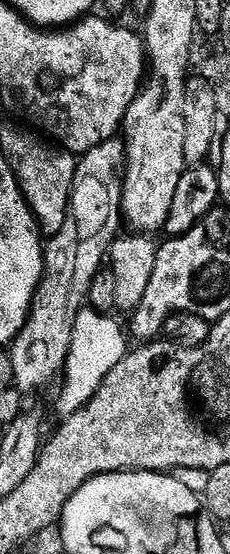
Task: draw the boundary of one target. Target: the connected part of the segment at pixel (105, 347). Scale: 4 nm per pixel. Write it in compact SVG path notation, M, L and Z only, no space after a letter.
M92 311L90 315L91 324L80 322L73 330L65 365L65 379L62 381L63 389L59 392L59 408L63 414L78 412L80 408L84 408L97 394L97 390L109 374L109 370L113 370L113 366L117 366L117 362L121 362L129 351L124 325L122 328L114 320L116 318L114 315L96 311Z

